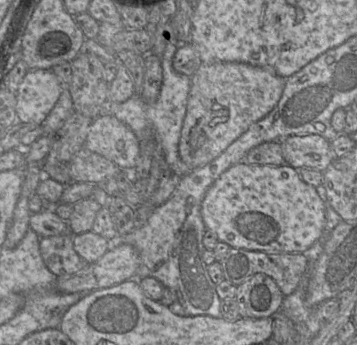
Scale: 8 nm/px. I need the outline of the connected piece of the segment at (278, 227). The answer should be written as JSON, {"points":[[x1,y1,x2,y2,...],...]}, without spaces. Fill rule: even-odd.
{"points":[[240,162,231,166,206,192,201,215,206,229,214,232,220,242,232,248,267,253,303,253,321,237,326,226,324,202,316,188,304,182,299,170,288,164,270,166]]}

